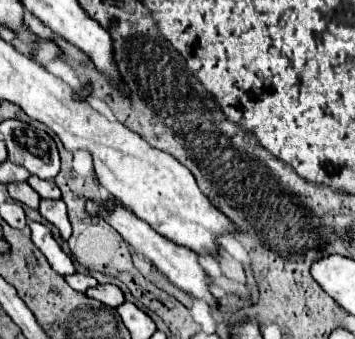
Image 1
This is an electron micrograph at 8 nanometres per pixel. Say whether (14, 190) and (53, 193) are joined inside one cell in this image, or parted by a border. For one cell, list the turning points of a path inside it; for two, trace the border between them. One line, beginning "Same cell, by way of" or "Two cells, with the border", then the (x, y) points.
Two cells, with the border (28, 183), (42, 199)

